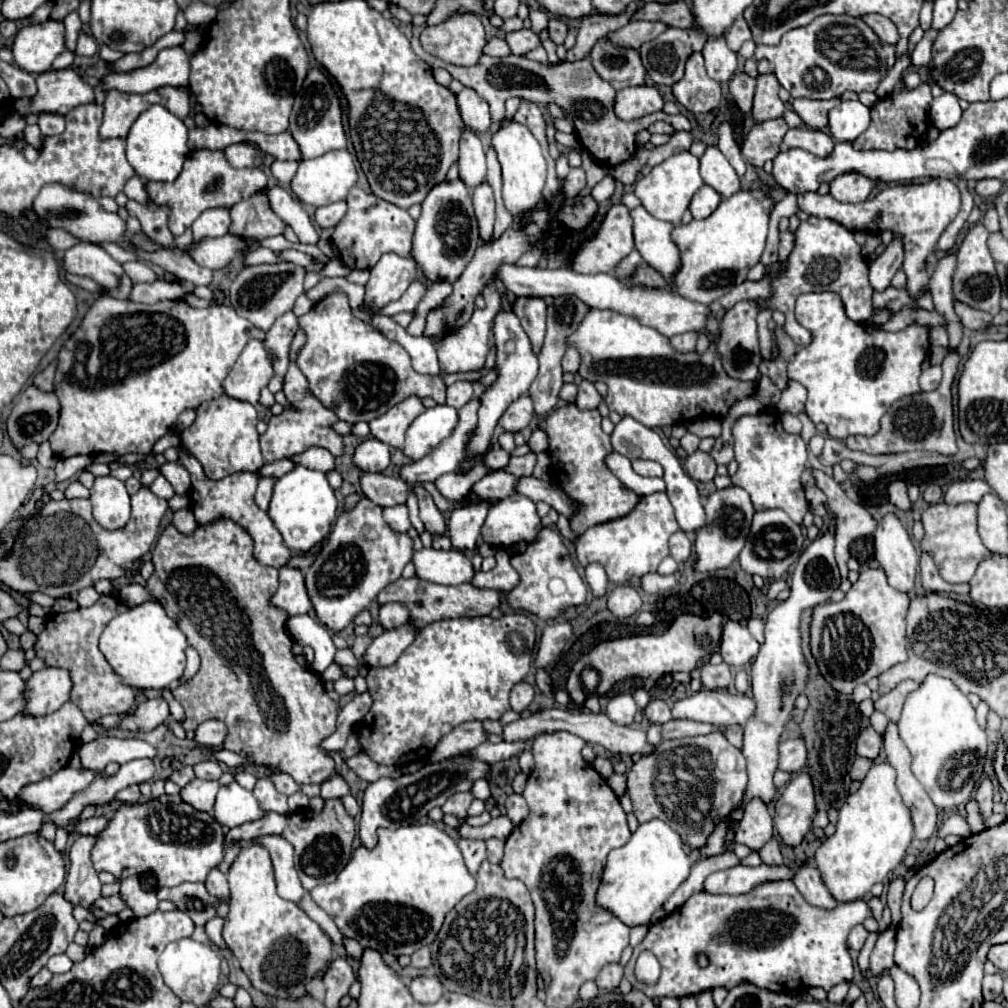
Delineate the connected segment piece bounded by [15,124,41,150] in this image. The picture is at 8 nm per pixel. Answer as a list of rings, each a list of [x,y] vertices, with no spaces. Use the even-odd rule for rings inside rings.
[[[37,124],[27,126],[27,128],[25,128],[25,136],[23,136],[21,140],[15,140],[15,146],[21,150],[25,142],[33,144],[35,148],[39,148],[39,144],[41,144],[41,132],[39,132],[39,126],[37,126]]]

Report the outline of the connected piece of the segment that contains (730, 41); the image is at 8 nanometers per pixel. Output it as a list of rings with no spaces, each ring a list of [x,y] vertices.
[[[741,16],[741,18],[735,18],[735,22],[733,22],[733,26],[729,28],[725,40],[727,40],[727,46],[729,46],[733,52],[737,52],[745,40],[751,40],[751,30],[749,30],[749,26],[747,26],[747,22],[745,22],[743,16]]]

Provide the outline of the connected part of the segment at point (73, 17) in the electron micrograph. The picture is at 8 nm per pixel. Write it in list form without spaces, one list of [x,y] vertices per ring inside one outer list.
[[[69,12],[69,14],[63,18],[63,26],[65,26],[67,48],[73,50],[73,48],[75,48],[75,42],[77,42],[77,34],[79,34],[79,30],[81,30],[79,14],[77,14],[77,12]]]

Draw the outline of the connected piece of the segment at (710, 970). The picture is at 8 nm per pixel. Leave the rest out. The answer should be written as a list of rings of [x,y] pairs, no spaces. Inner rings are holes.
[[[791,880],[765,882],[741,896],[699,892],[699,894],[693,894],[679,910],[671,912],[667,918],[659,920],[657,924],[649,928],[645,940],[633,948],[633,956],[629,964],[625,966],[625,978],[633,984],[633,988],[643,990],[651,998],[663,998],[663,996],[681,998],[681,996],[699,994],[701,990],[713,990],[717,986],[731,990],[733,986],[737,986],[737,982],[749,982],[759,988],[765,988],[771,992],[783,992],[783,994],[793,990],[803,990],[809,986],[831,990],[841,980],[853,978],[853,962],[847,950],[847,934],[851,932],[853,926],[863,922],[869,914],[871,910],[867,908],[865,900],[839,904],[831,912],[809,906]],[[641,950],[653,952],[661,964],[661,978],[657,984],[645,984],[635,978],[635,972],[633,972],[635,960]],[[699,952],[705,952],[709,956],[707,968],[697,966],[695,956]]]

